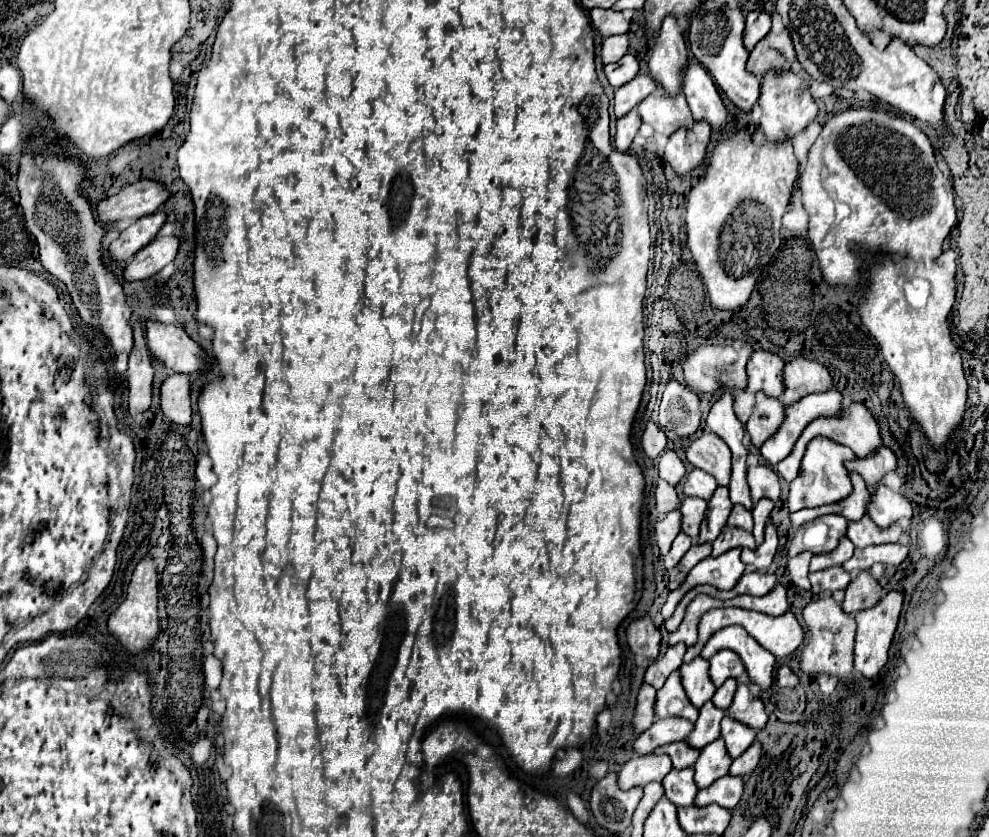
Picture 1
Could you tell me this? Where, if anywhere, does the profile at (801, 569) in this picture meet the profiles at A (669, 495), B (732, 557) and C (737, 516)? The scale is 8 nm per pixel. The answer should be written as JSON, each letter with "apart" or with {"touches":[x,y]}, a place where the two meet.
{"A":"apart","B":"apart","C":"apart"}

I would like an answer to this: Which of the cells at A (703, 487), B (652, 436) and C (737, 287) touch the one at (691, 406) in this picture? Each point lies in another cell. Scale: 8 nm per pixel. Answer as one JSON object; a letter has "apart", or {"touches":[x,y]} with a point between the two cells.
{"A":"apart","B":{"touches":[660,427]},"C":"apart"}

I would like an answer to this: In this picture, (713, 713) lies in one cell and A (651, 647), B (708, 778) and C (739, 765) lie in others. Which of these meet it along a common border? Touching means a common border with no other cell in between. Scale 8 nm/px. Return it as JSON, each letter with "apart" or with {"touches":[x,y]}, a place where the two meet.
{"A":"apart","B":{"touches":[710,742]},"C":"apart"}

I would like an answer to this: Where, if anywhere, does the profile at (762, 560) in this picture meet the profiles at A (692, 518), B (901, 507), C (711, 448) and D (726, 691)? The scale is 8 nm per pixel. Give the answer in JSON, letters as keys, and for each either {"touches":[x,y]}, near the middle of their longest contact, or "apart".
{"A":"apart","B":"apart","C":"apart","D":"apart"}

